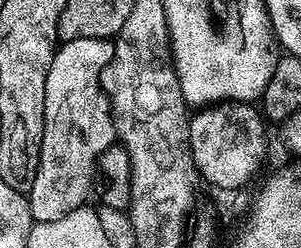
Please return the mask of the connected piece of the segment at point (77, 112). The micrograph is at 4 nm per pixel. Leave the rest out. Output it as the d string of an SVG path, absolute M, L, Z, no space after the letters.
M109 38L68 40L54 52L45 80L44 135L41 137L41 151L33 185L26 195L35 224L62 219L69 211L81 208L87 202L85 199L91 194L93 188L98 157L117 140L110 101L102 87L102 71L112 61L113 54L114 45Z

